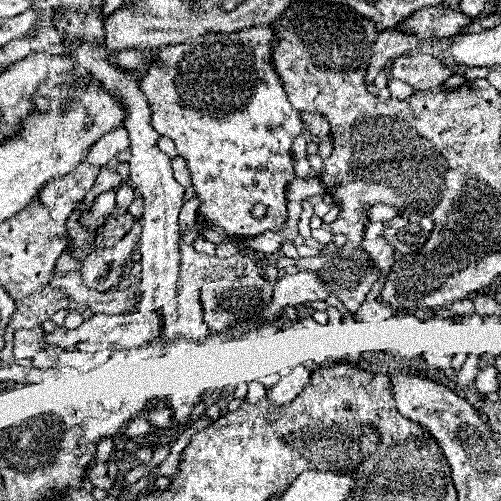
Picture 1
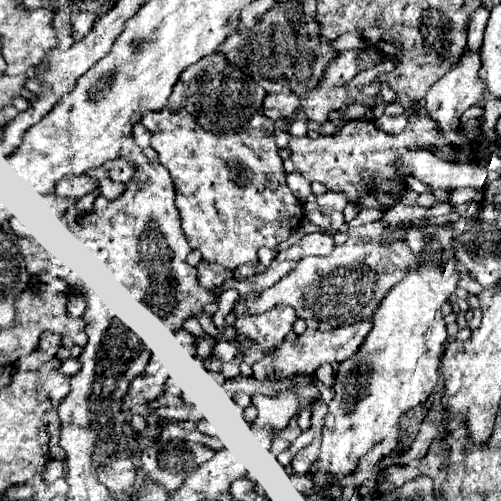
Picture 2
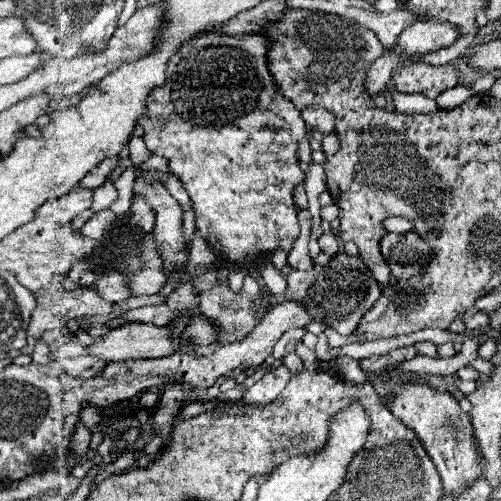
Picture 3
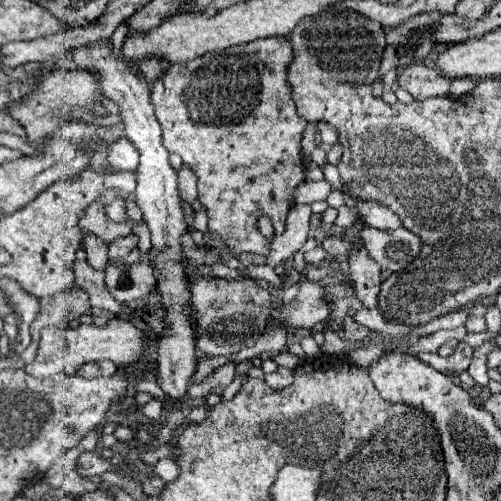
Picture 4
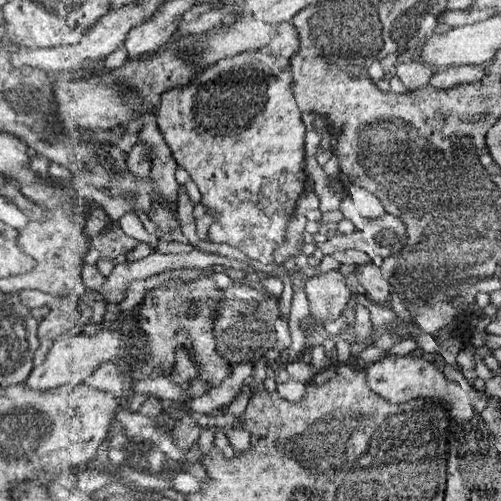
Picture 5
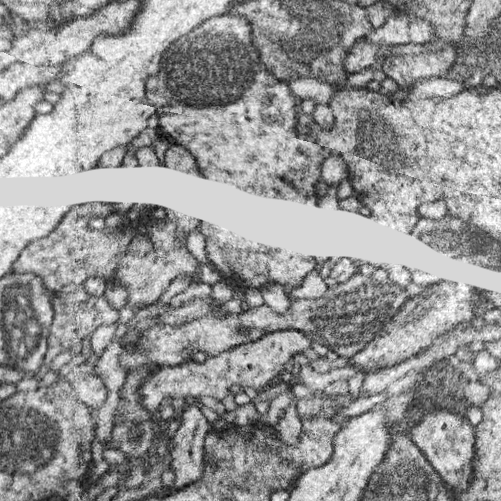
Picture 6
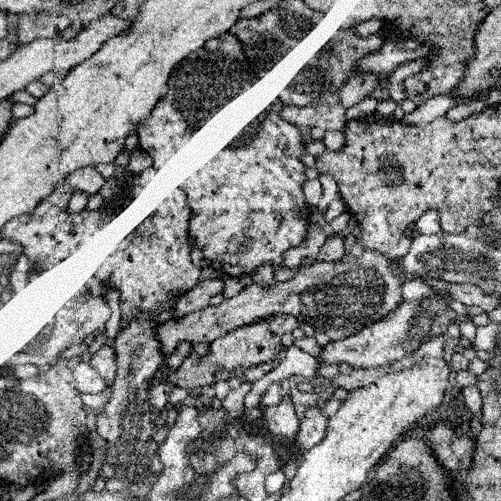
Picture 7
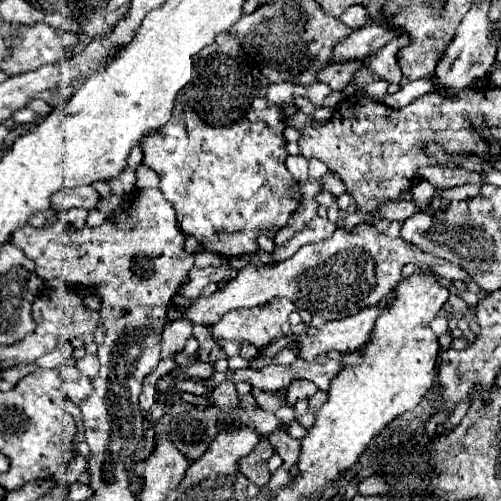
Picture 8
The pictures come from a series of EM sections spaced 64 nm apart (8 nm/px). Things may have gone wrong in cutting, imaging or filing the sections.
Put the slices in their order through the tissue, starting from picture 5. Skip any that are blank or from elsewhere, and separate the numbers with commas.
5, 4, 1, 3, 6, 7, 8, 2

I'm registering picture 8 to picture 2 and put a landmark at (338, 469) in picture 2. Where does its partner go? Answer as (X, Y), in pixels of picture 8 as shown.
(332, 457)

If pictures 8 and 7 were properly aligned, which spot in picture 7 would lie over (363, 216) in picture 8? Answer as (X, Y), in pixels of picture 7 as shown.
(372, 238)

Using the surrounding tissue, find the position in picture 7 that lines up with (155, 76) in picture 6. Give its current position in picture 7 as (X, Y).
(163, 90)

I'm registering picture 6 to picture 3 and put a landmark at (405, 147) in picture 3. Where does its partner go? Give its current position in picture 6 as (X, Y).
(403, 131)

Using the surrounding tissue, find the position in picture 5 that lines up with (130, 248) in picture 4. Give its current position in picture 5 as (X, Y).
(138, 256)

